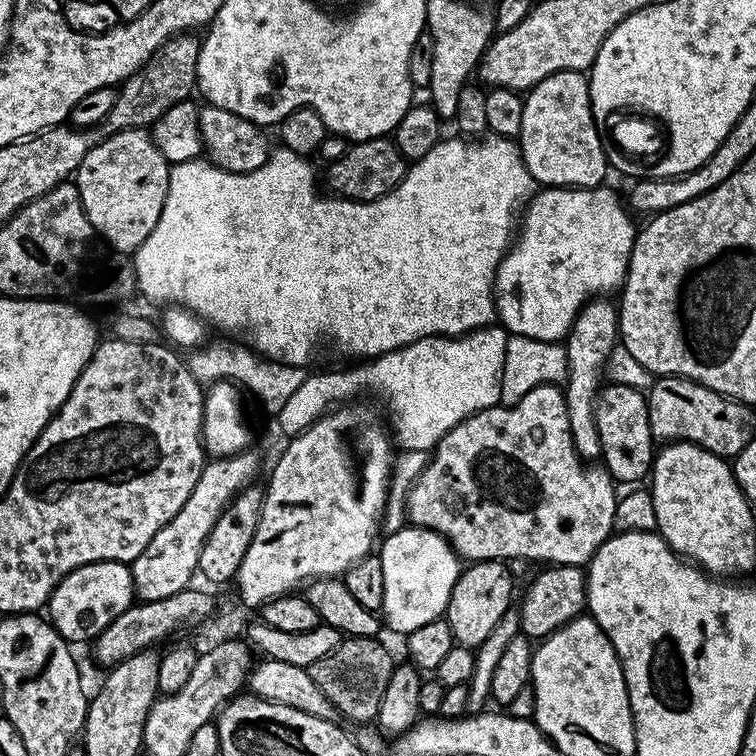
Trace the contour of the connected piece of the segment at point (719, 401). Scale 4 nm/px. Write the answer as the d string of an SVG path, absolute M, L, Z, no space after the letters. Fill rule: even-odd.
M661 376L647 389L648 417L656 442L687 442L716 456L735 458L754 438L749 405L683 376Z

